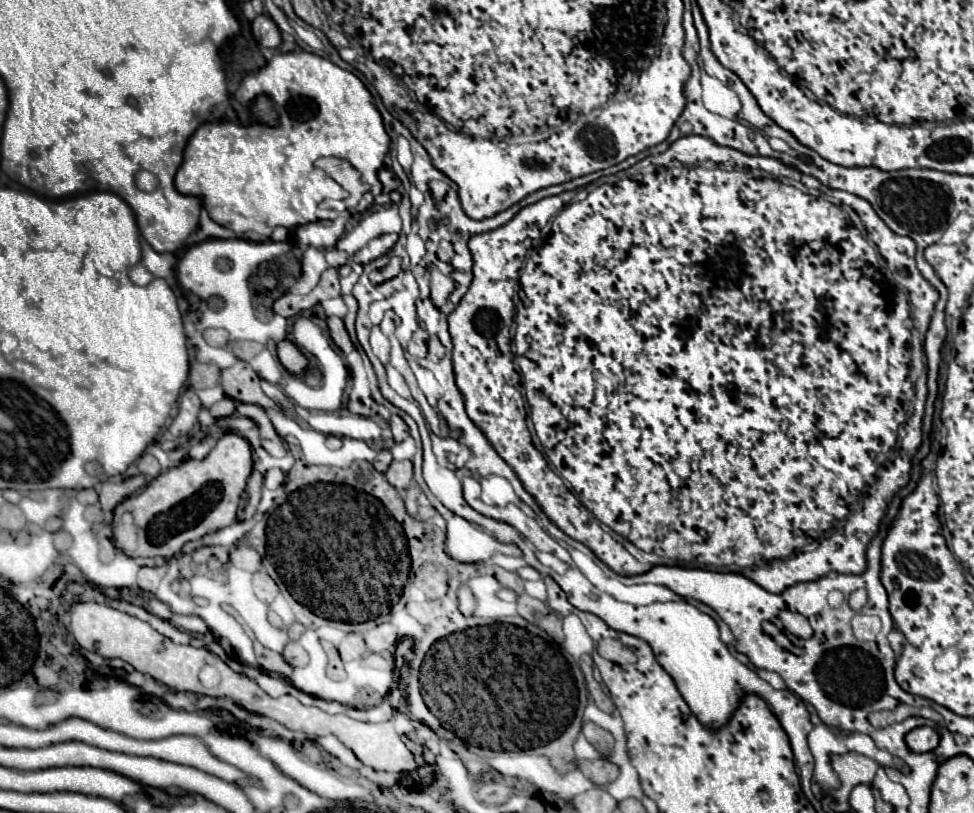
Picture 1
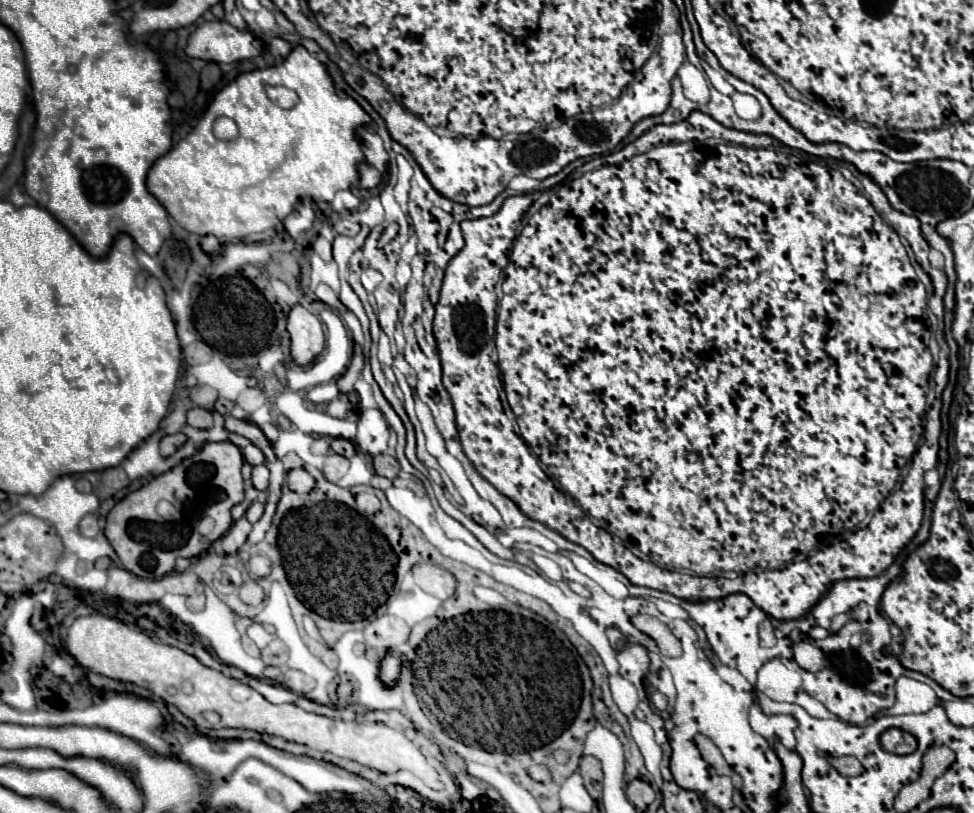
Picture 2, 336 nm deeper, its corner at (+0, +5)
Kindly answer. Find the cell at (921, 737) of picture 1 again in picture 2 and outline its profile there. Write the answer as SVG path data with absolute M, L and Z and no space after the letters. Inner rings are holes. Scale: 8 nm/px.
M890 728L880 736L880 744L886 752L892 754L912 754L918 746L916 738L910 732L898 730L898 728Z

